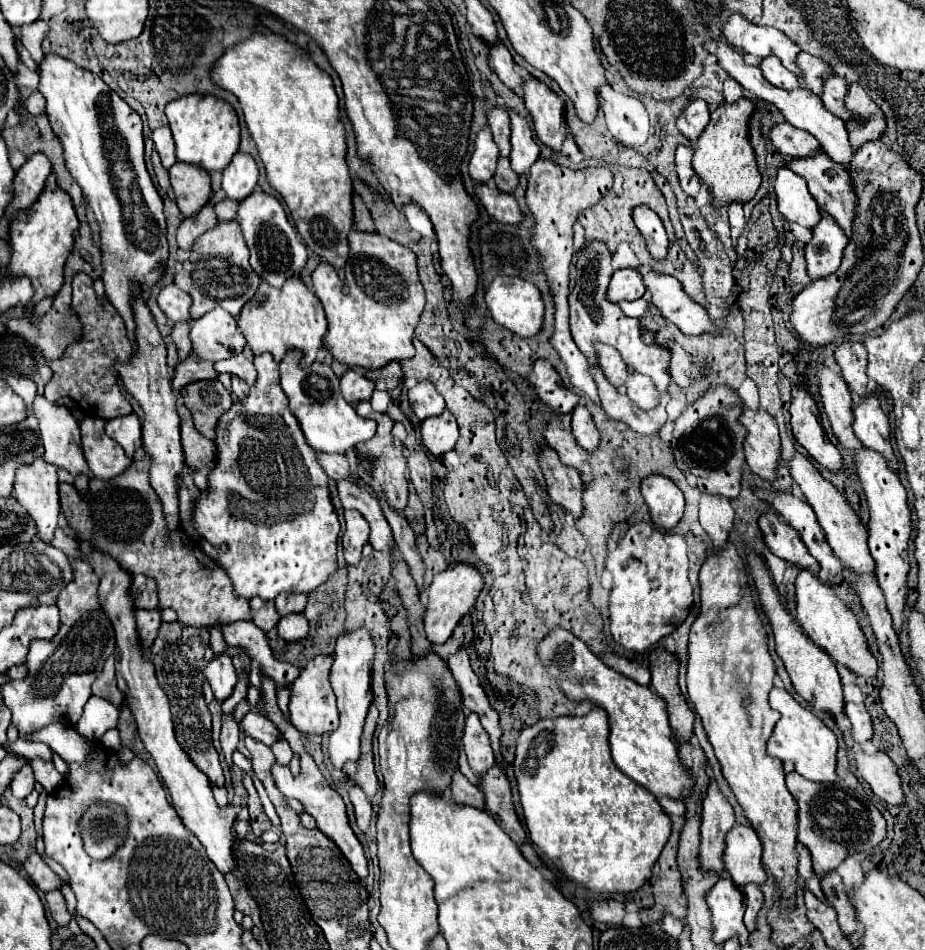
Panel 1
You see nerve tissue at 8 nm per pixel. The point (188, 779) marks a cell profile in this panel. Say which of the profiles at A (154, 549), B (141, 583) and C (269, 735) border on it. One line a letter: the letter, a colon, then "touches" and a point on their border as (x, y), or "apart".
A: touches (117, 562)
B: touches (130, 592)
C: apart

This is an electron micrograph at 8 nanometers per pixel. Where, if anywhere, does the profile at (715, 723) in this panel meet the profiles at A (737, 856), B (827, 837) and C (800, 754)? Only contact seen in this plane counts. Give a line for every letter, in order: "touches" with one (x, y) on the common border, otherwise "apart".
A: touches (761, 846)
B: touches (797, 824)
C: touches (773, 728)

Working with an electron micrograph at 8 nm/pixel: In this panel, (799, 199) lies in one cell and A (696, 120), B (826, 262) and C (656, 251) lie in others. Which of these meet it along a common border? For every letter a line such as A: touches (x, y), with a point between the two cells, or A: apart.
A: apart
B: touches (818, 220)
C: apart

